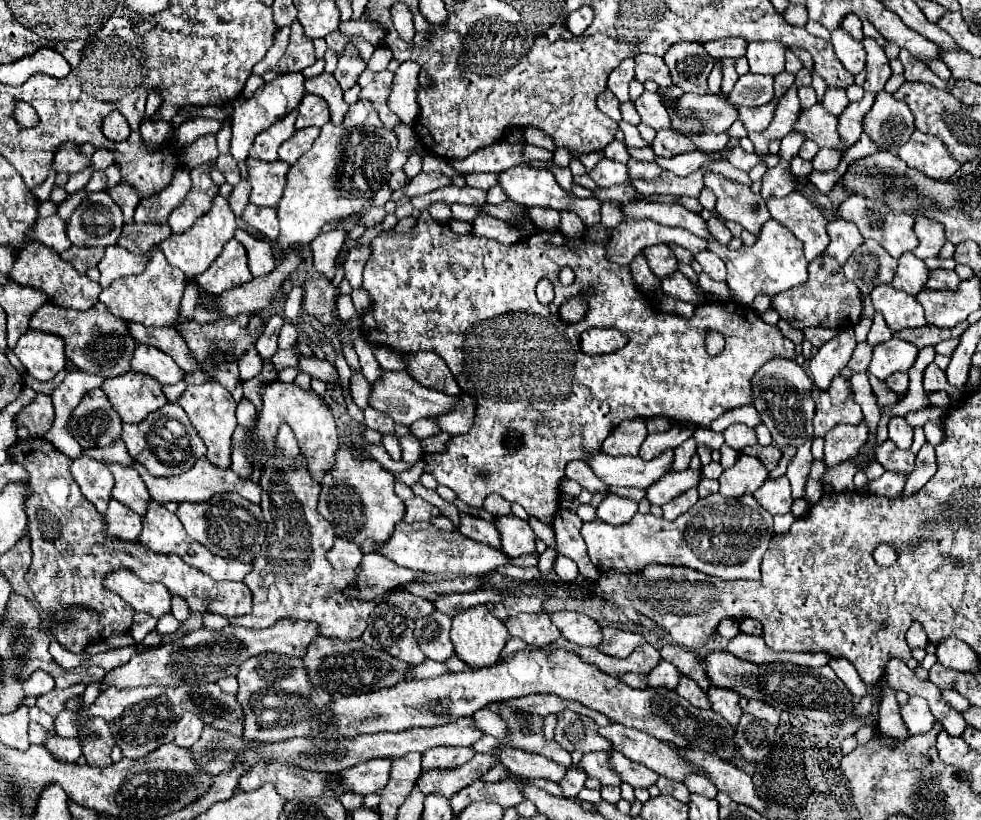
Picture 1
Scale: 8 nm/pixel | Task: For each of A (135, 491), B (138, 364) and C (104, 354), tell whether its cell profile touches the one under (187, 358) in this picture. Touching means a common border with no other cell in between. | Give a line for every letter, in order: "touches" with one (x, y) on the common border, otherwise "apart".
A: apart
B: touches (166, 353)
C: touches (132, 334)

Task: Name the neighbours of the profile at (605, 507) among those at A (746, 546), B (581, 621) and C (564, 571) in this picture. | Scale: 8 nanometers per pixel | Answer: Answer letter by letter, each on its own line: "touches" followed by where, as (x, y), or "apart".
A: touches (616, 524)
B: apart
C: apart

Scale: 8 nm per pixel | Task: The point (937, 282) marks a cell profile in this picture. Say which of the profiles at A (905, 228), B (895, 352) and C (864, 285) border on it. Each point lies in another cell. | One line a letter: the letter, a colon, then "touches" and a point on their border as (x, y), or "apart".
A: apart
B: apart
C: apart

